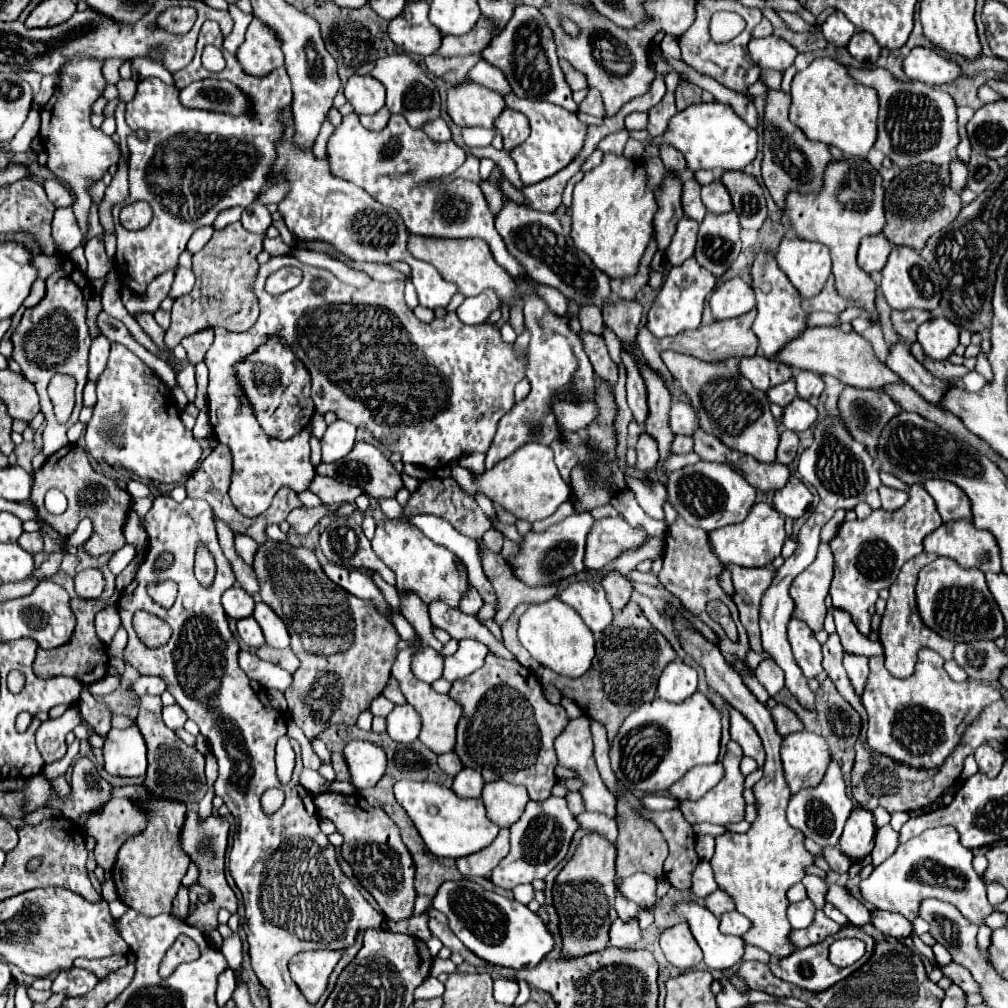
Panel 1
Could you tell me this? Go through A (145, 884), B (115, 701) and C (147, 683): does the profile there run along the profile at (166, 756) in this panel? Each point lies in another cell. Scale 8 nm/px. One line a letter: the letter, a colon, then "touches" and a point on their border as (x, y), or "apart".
A: touches (164, 797)
B: touches (139, 708)
C: touches (150, 695)

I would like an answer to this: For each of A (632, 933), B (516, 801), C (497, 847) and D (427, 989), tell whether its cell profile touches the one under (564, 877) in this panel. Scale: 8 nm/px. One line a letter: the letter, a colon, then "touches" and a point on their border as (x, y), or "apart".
A: touches (609, 929)
B: apart
C: apart
D: apart

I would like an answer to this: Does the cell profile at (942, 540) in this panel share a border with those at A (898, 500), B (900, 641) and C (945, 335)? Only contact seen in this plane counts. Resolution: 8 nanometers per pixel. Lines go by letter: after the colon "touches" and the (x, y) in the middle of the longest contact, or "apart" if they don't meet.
A: apart
B: touches (931, 552)
C: apart

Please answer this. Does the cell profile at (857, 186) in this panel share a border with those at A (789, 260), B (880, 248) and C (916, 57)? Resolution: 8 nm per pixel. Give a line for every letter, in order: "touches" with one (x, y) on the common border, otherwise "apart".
A: touches (820, 243)
B: touches (857, 251)
C: apart

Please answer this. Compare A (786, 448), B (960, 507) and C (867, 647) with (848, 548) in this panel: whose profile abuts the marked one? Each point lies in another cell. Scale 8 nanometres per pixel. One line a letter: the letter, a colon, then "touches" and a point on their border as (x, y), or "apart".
A: apart
B: touches (933, 502)
C: touches (852, 619)

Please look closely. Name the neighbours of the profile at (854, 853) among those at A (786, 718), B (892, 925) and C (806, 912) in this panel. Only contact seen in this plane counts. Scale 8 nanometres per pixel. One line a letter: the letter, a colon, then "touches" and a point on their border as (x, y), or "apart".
A: apart
B: apart
C: apart

